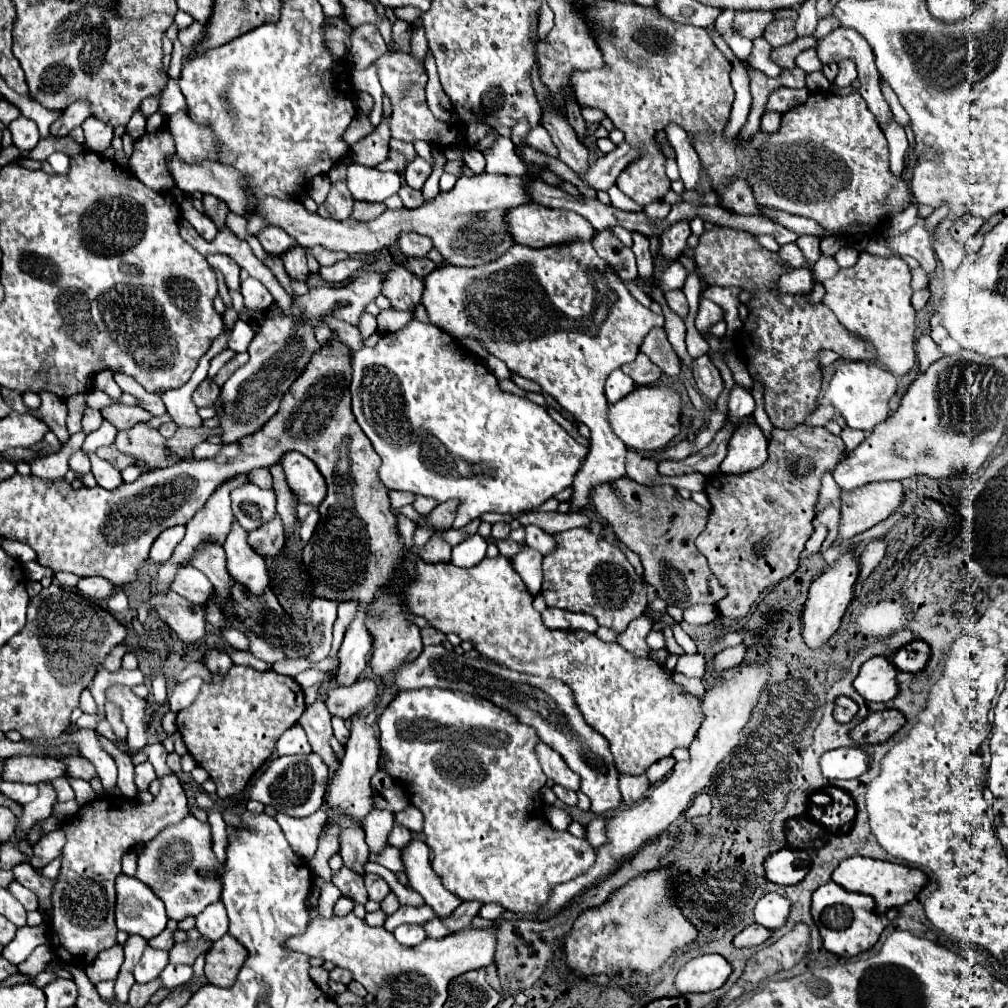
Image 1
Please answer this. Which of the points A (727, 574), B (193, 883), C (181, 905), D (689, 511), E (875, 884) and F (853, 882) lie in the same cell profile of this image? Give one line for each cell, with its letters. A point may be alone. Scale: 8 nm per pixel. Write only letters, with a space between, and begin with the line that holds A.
A
B C
D
E F

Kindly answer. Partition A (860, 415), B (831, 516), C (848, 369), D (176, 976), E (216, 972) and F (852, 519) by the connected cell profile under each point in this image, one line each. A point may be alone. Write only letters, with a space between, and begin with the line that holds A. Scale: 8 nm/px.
A C
B
D
E
F

